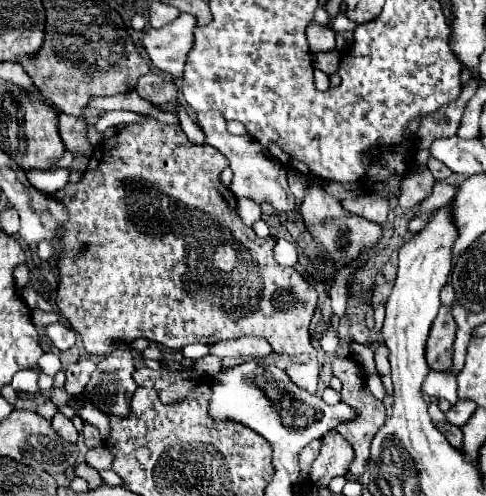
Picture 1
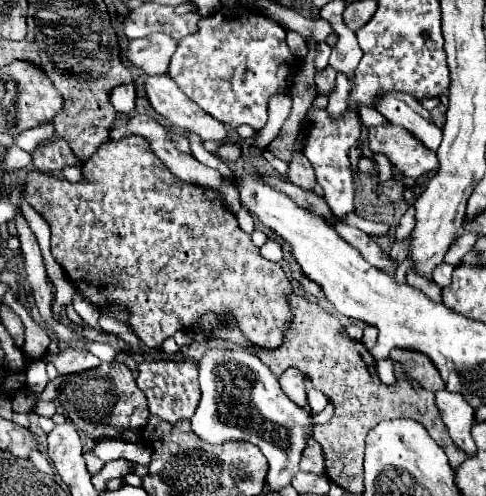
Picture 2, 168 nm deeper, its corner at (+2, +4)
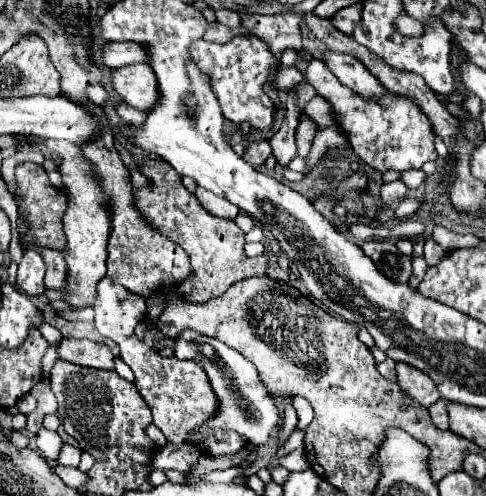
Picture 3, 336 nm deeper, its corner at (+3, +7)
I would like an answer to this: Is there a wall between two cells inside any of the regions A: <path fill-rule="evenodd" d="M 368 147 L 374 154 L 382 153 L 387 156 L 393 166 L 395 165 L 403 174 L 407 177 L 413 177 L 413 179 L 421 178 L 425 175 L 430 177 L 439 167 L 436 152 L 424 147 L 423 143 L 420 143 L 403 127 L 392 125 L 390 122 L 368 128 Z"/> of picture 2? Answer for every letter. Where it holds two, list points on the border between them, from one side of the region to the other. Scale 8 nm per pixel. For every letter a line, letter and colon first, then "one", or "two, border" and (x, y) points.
A: one

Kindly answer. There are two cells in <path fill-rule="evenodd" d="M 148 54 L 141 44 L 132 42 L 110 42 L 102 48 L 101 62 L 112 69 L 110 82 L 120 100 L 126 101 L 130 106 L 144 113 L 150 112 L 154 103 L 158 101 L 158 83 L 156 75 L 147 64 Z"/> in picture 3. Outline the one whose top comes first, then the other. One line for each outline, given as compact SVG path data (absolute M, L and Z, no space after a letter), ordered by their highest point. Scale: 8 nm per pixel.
M110 42L102 48L101 62L115 70L129 64L147 63L148 54L141 44L132 42Z
M147 63L129 64L112 70L112 86L120 100L144 113L158 101L156 75Z

